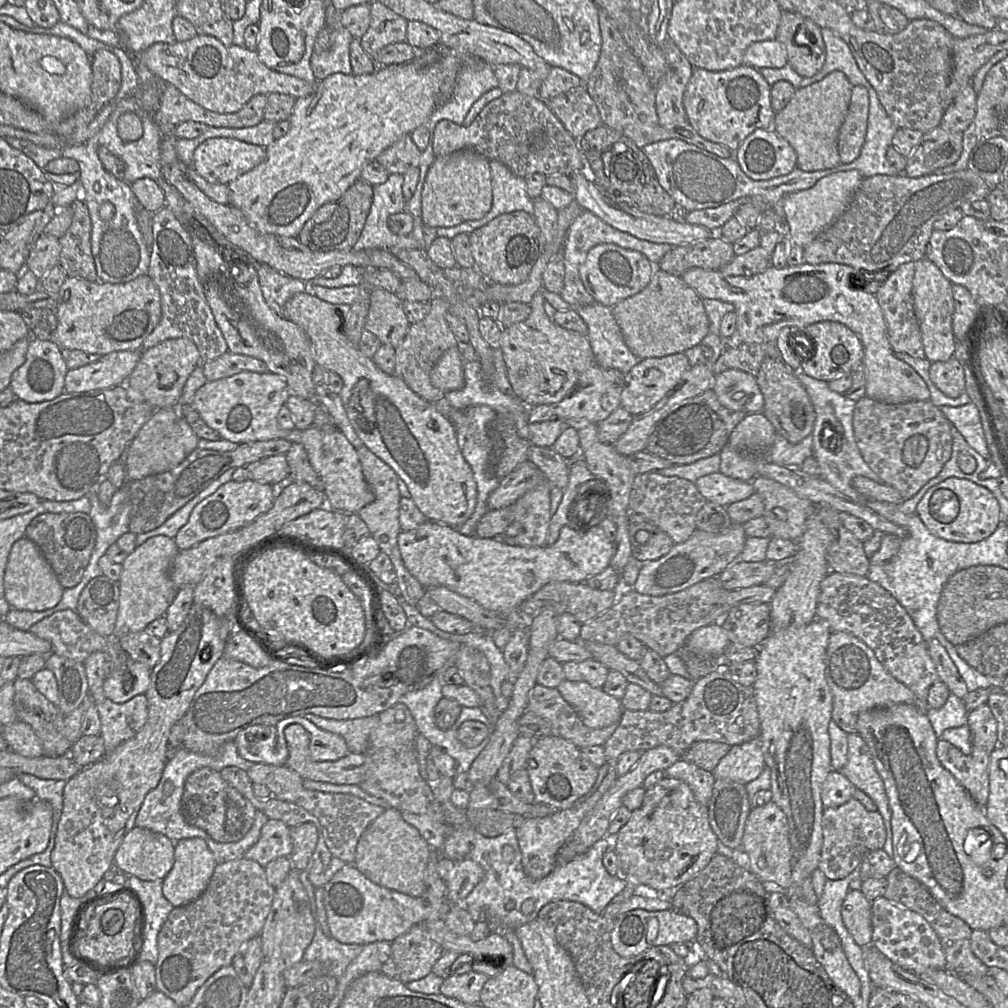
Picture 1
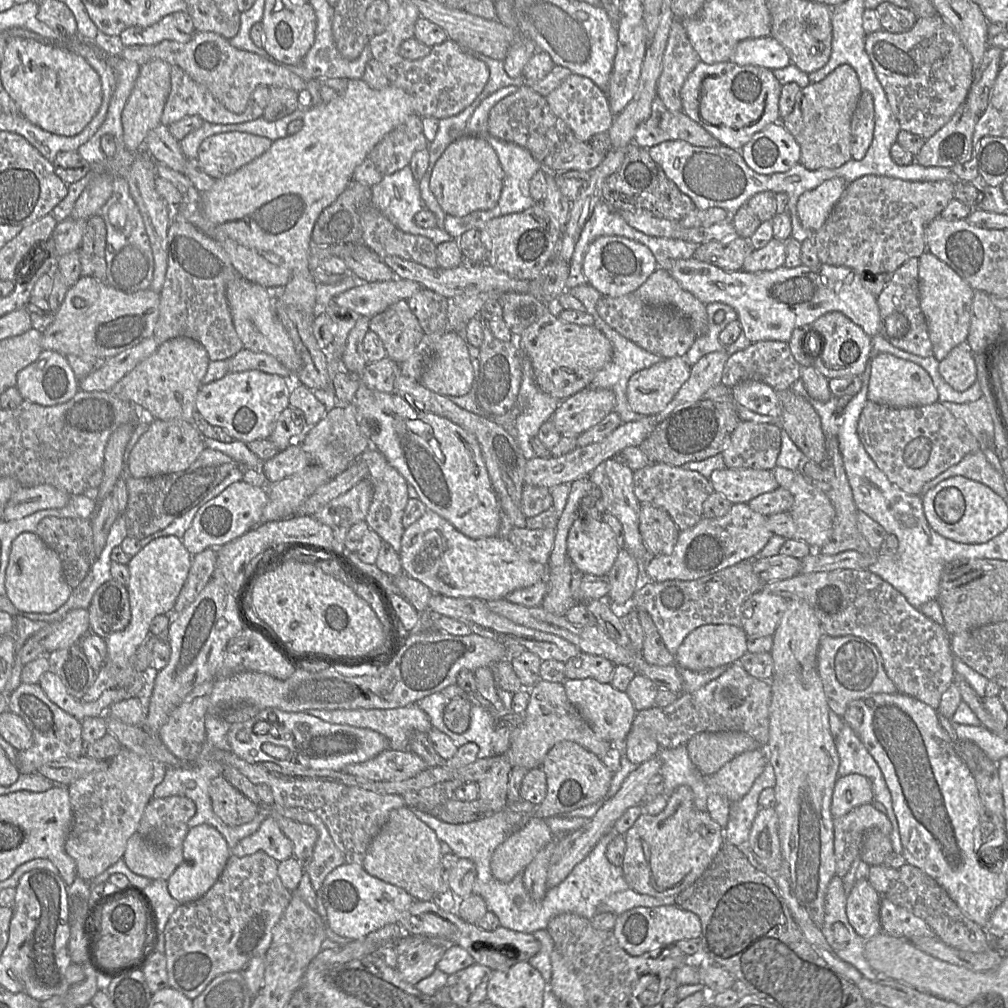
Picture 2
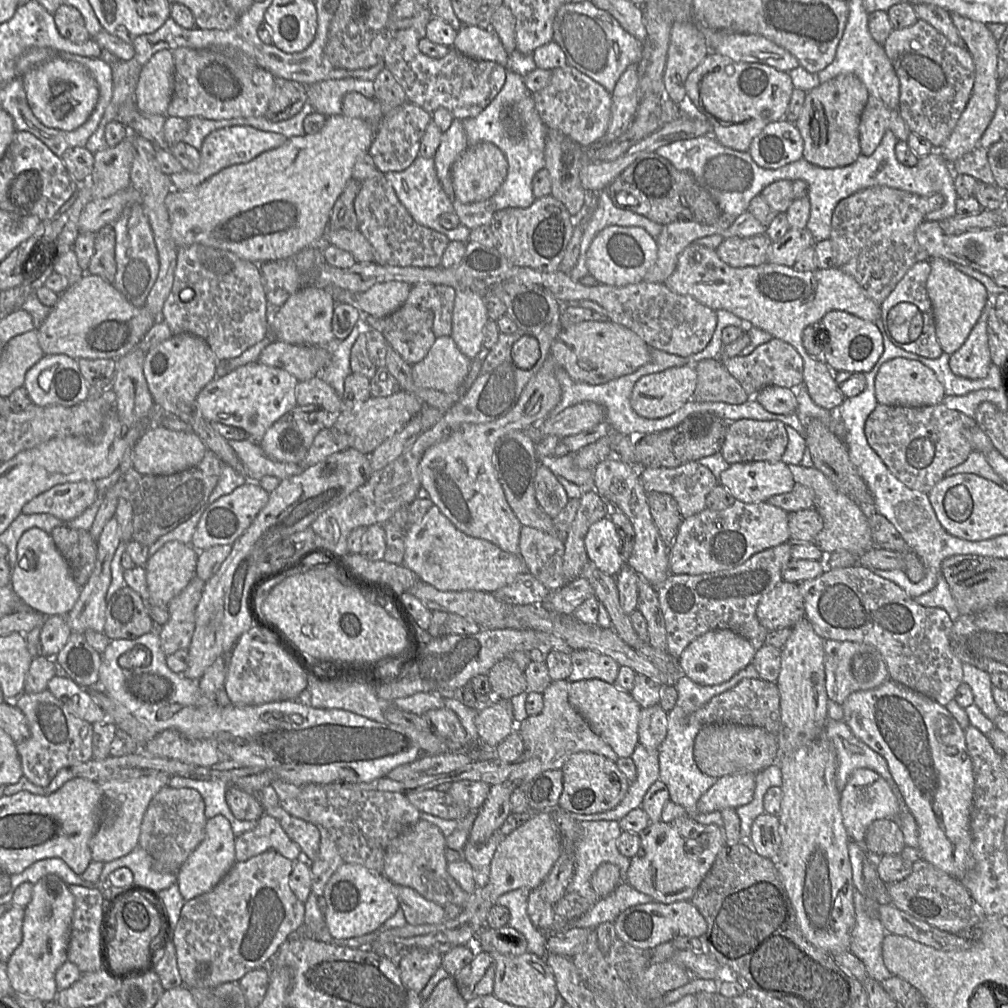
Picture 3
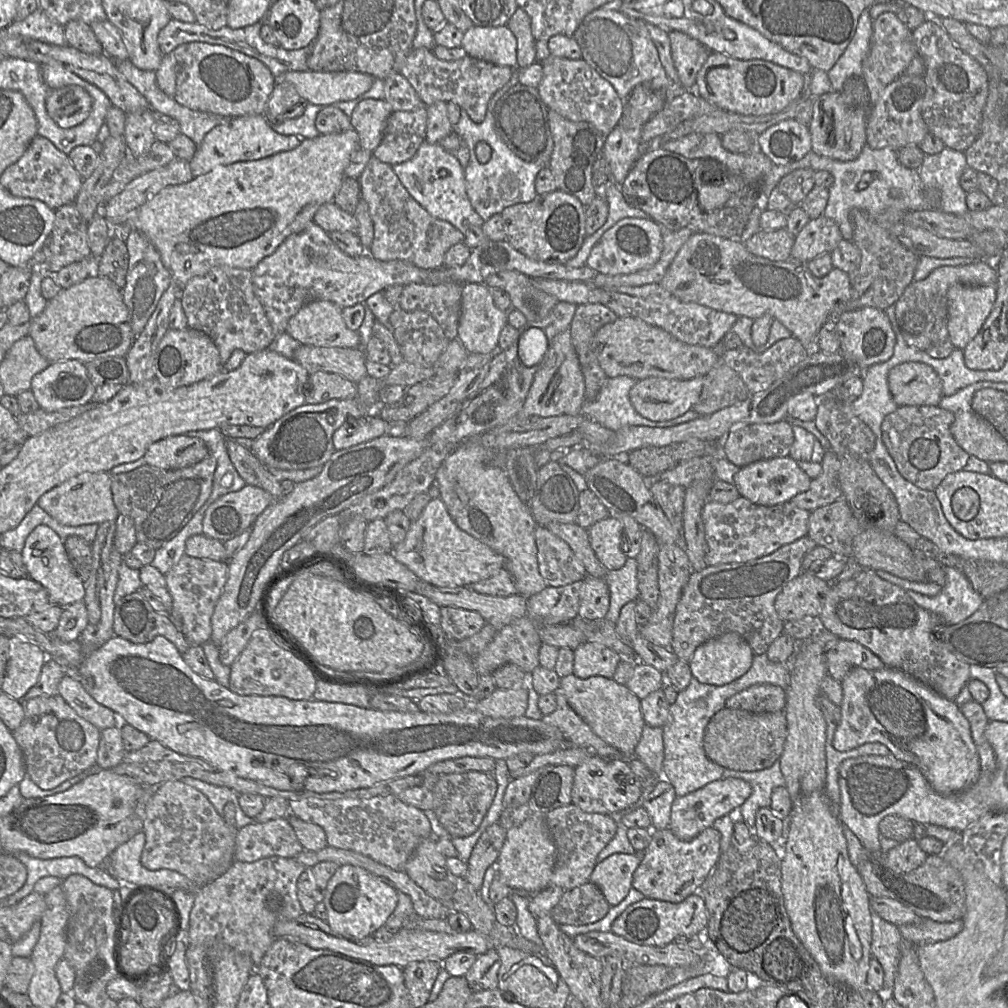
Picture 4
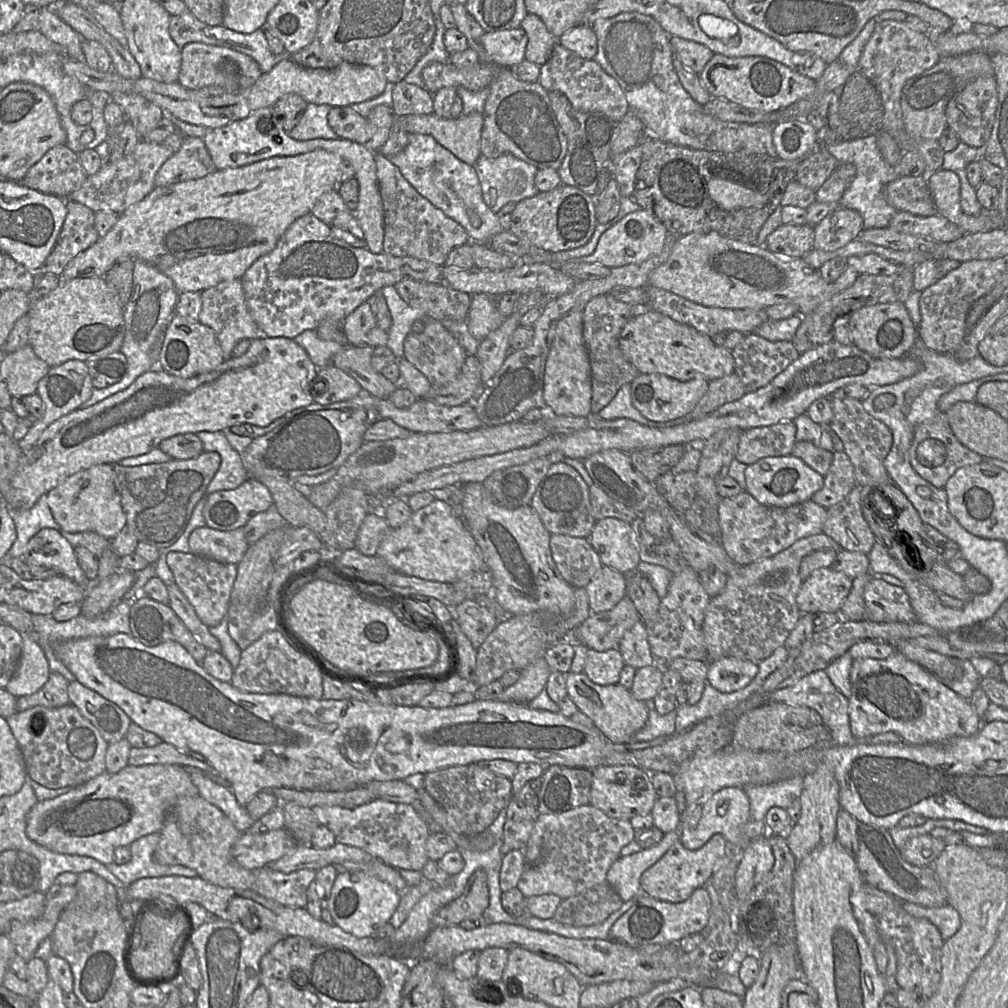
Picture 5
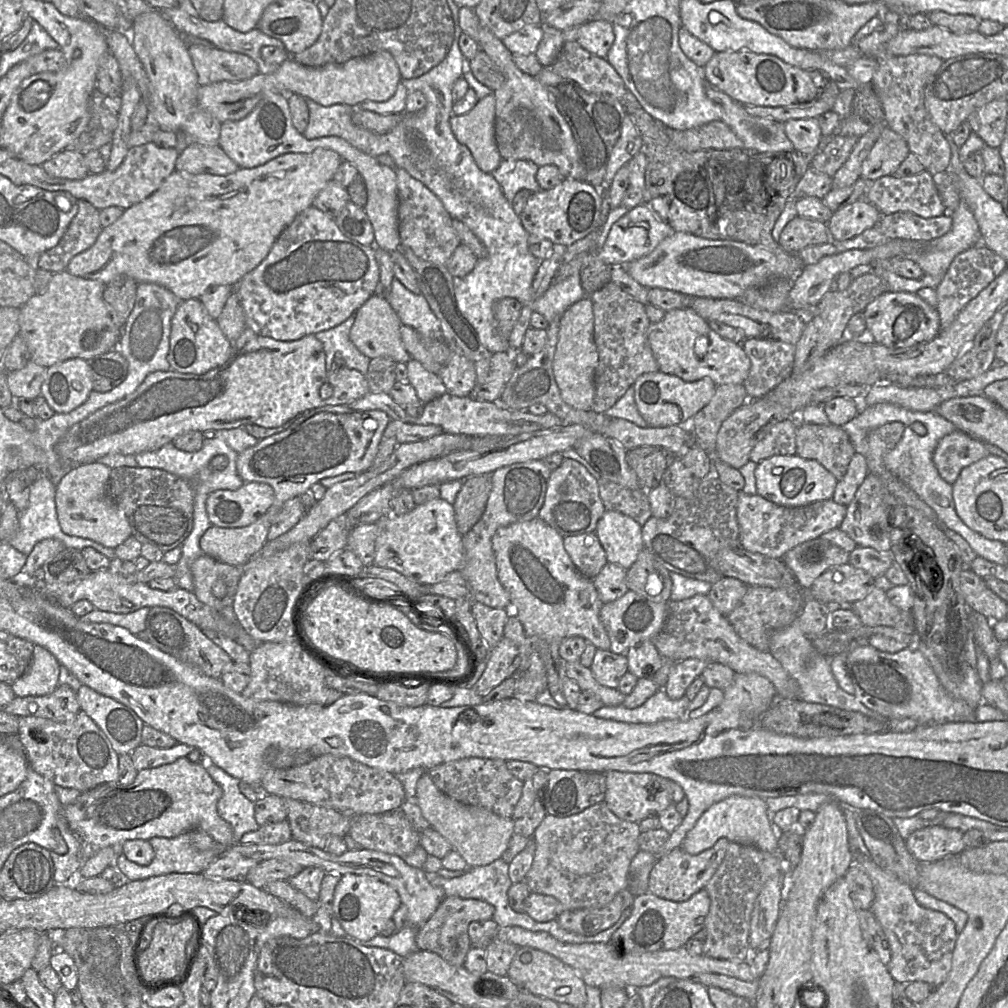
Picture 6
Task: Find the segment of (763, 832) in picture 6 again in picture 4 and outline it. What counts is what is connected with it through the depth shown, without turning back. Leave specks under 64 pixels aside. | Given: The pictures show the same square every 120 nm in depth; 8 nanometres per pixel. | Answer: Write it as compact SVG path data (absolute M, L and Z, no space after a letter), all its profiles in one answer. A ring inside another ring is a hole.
M725 777L713 781L701 789L687 795L676 797L671 806L669 829L679 839L689 841L704 829L712 827L714 821L722 816L735 813L749 798L752 787L740 778Z

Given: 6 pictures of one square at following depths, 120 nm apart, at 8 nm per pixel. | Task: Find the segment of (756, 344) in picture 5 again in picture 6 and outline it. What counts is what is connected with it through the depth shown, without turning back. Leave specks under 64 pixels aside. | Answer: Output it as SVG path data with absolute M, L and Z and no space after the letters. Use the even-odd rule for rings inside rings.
M746 338L742 347L751 363L743 383L749 399L765 397L793 373L795 345L773 339Z

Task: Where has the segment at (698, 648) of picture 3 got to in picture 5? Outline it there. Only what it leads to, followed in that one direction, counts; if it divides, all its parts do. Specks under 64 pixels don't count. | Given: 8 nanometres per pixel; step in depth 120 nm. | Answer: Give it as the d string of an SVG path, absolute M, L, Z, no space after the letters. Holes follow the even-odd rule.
M723 656L708 663L706 683L724 693L744 688L758 672L754 661L735 656Z

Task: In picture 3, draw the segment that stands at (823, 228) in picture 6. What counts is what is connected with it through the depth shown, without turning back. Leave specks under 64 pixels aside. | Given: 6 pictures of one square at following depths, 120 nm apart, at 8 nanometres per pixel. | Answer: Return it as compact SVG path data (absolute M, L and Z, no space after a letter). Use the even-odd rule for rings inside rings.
M765 233L750 237L731 237L724 239L715 251L729 266L743 268L767 263L771 244L772 241Z

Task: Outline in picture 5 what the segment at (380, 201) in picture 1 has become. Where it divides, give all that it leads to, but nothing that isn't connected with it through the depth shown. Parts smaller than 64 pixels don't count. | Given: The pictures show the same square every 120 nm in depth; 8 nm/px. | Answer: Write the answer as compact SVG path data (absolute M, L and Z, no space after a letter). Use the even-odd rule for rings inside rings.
M410 134L407 146L389 158L420 195L467 231L470 241L487 244L494 235L503 232L497 214L483 200L474 166L459 160L432 136Z

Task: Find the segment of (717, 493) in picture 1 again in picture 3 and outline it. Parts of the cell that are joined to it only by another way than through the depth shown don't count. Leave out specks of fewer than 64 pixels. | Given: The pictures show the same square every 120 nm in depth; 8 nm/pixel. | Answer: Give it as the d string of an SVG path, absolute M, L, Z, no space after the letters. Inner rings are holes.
M781 460L731 464L720 474L718 483L744 503L767 502L774 495L790 492L796 484L788 465Z

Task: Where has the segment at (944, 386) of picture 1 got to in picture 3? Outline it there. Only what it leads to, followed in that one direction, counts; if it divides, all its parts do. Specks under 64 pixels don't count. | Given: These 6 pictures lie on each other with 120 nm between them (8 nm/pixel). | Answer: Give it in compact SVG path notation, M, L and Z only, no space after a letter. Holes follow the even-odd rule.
M991 302L987 305L962 346L949 358L951 371L959 377L976 380L985 378L992 364L988 346L987 319Z

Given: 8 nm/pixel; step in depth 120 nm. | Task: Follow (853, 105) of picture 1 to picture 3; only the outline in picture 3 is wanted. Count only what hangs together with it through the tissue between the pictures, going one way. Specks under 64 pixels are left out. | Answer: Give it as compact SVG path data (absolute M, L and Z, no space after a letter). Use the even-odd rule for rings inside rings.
M869 96L859 123L861 154L870 156L880 144L884 133L888 130L899 141L906 142L911 134L898 109L890 109L881 100L874 96Z

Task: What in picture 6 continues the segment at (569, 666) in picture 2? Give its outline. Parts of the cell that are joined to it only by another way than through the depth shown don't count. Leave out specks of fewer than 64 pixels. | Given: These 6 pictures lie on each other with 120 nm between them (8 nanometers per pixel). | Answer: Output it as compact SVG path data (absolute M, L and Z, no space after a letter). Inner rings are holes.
M598 649L590 667L596 681L608 688L618 689L623 675L628 671L628 658L609 650Z

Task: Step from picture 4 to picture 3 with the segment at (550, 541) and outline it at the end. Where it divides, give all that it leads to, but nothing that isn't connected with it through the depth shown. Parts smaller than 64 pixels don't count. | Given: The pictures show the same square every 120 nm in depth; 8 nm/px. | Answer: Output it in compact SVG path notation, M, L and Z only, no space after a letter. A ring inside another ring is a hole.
M523 526L520 531L519 555L535 576L550 591L567 584L563 575L564 542L542 530Z

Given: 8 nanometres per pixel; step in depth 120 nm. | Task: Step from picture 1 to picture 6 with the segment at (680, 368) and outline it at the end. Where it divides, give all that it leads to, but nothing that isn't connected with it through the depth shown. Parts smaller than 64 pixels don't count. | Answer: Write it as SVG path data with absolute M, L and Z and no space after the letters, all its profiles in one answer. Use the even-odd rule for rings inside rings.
M660 371L645 373L633 385L635 402L640 415L654 428L677 426L695 416L715 394L717 385L710 378L686 382Z

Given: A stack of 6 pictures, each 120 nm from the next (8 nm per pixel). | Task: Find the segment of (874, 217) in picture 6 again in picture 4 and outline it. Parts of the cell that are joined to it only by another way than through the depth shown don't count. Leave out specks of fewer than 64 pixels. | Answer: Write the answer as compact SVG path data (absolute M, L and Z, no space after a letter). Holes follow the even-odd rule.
M823 215L811 219L795 236L790 260L807 263L823 253L831 253L843 239L837 223Z

